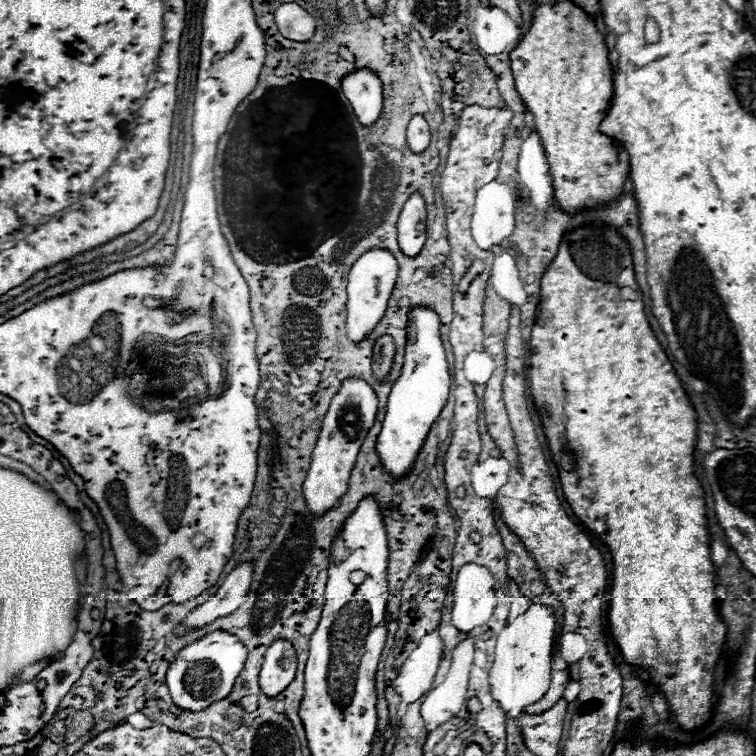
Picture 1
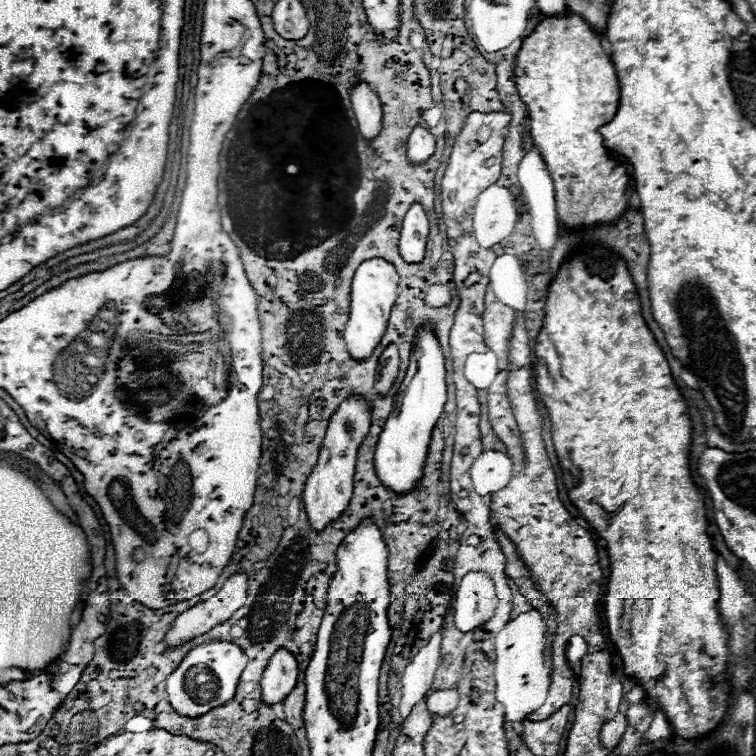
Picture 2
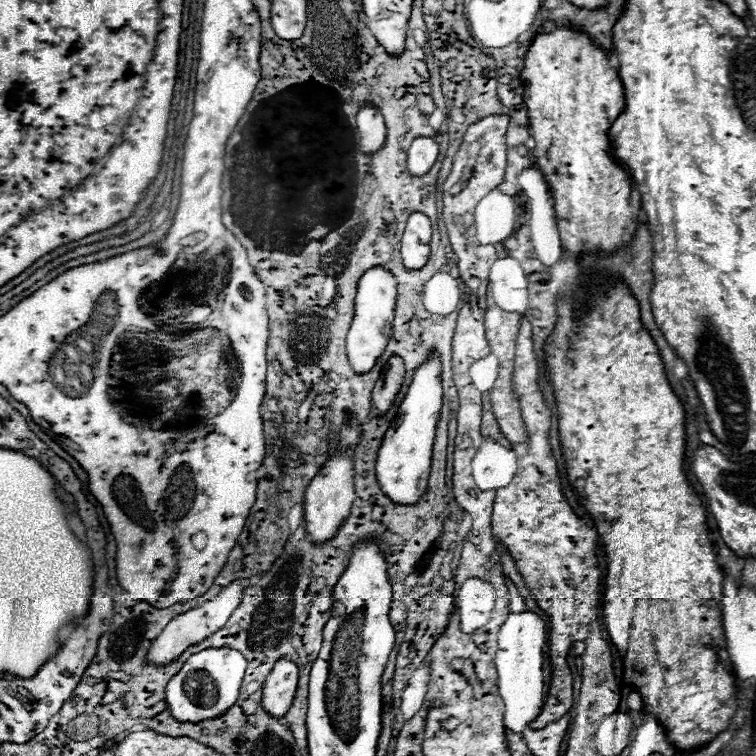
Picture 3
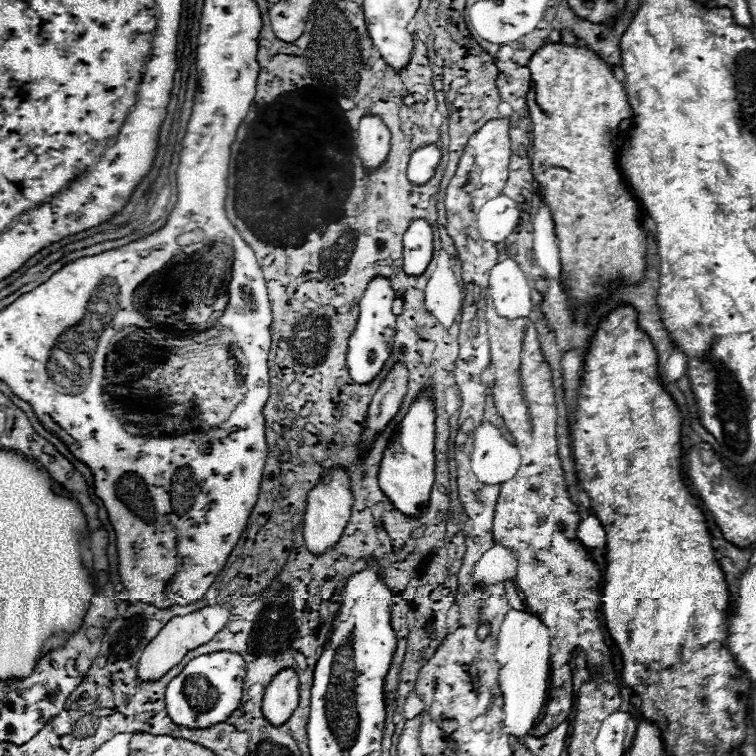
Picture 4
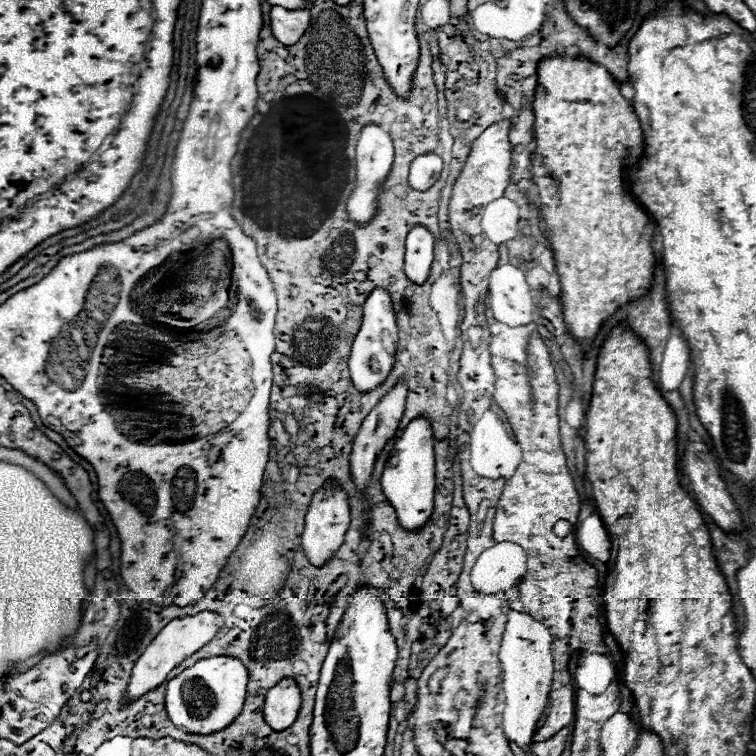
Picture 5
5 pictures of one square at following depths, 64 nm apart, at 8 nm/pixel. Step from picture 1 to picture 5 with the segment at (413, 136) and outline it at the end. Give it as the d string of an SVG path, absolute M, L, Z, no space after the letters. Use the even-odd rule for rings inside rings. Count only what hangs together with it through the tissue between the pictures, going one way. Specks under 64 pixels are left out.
M434 152L420 154L412 160L410 172L408 172L408 184L414 190L428 190L440 176L442 170L442 158Z

